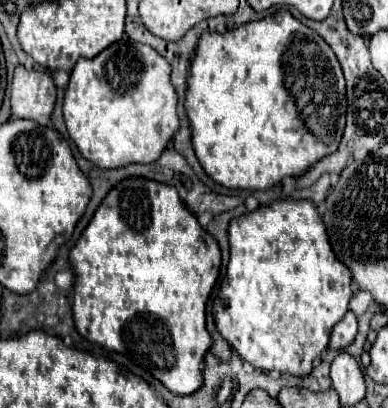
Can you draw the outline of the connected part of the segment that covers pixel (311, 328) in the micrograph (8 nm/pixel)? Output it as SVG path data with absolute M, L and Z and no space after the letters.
M281 199L281 201L273 201L269 205L261 205L259 209L245 213L237 219L233 219L229 223L229 247L231 247L231 255L229 255L229 265L227 265L227 277L223 281L223 285L219 287L219 293L213 301L213 319L217 325L217 331L221 333L221 337L239 353L239 357L247 363L251 363L255 369L261 371L279 371L279 373L287 373L287 375L307 375L313 367L313 361L327 349L327 341L331 335L331 329L337 321L343 319L343 315L347 313L347 303L353 295L353 285L351 285L351 273L349 269L337 261L337 257L331 251L327 233L323 229L323 221L319 217L319 211L315 209L315 205L311 201L295 201L295 199Z

